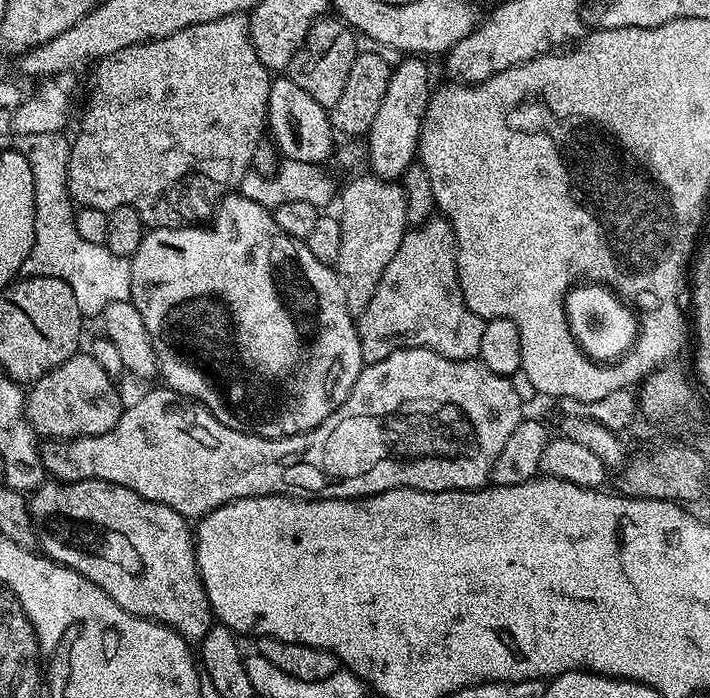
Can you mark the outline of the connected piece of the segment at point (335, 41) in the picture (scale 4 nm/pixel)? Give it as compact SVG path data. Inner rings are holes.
M321 18L308 30L303 44L294 54L286 69L287 79L298 82L314 102L318 102L326 109L331 109L342 96L346 87L347 76L350 74L351 64L354 62L358 46L358 36L339 18Z

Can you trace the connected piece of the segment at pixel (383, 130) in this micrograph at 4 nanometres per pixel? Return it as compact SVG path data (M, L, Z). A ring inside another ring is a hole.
M408 54L397 59L389 82L386 94L383 95L382 106L374 117L373 125L370 126L366 135L368 152L366 148L366 160L371 175L385 178L403 177L404 171L417 159L420 151L420 131L426 114L428 99L434 91L432 76L428 73L428 64L416 54Z

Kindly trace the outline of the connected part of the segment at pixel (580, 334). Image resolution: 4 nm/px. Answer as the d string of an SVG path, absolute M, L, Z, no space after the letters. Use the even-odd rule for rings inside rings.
M584 282L569 289L565 300L568 326L577 344L597 362L612 362L623 356L636 340L639 321L635 311L615 292L595 282Z

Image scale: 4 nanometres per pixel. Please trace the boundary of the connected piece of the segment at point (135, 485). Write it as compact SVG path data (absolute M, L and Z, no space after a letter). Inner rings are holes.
M397 348L386 358L382 358L382 362L374 362L364 367L360 372L358 382L354 382L349 397L333 413L330 413L320 425L316 425L313 429L306 432L280 439L255 436L249 432L243 432L224 425L200 401L183 396L180 392L176 392L167 386L159 386L160 388L154 389L153 392L146 393L141 400L134 401L129 408L127 405L121 411L116 425L110 430L106 430L106 434L83 436L77 440L48 440L46 444L48 446L48 452L46 448L46 472L53 481L61 484L82 482L83 480L105 480L111 484L126 486L126 490L134 490L134 494L138 494L150 502L158 502L159 504L170 506L175 512L182 514L186 518L193 518L192 516L203 518L218 506L229 504L232 500L241 500L251 496L294 496L297 498L312 497L322 500L354 500L365 496L373 496L386 490L394 490L395 488L413 488L423 492L462 492L473 488L482 488L489 483L491 467L494 466L495 459L501 454L502 446L505 446L506 442L509 441L510 434L514 433L514 428L518 426L522 419L520 396L516 393L516 388L512 383L513 381L509 377L494 374L485 364L479 363L475 359L451 360L429 348ZM414 398L430 400L430 402L450 400L452 404L458 404L458 416L456 416L456 412L452 412L454 416L444 416L444 418L450 418L446 422L448 428L422 428L422 430L416 428L416 432L414 430L408 432L408 430L396 428L398 414L400 414L400 404L404 400L414 400Z

